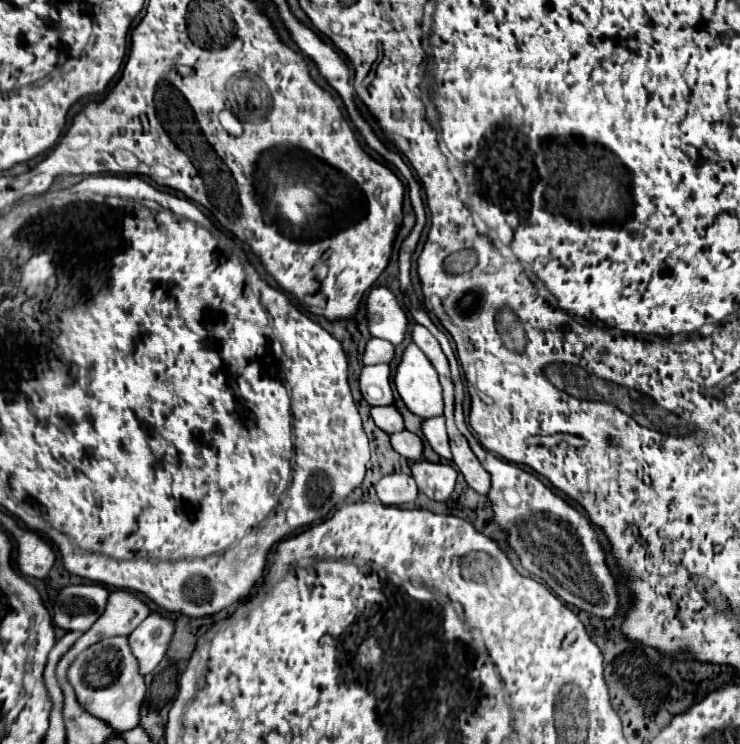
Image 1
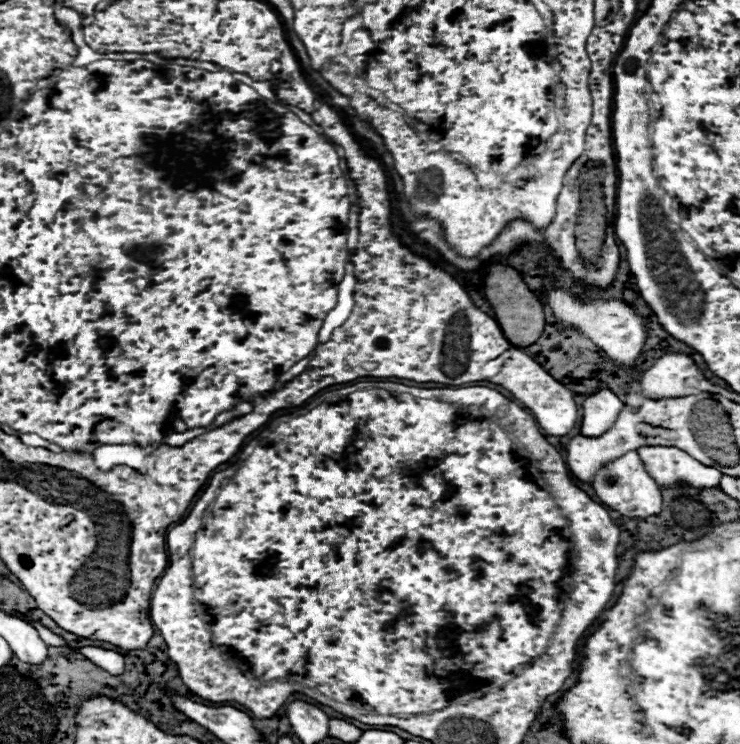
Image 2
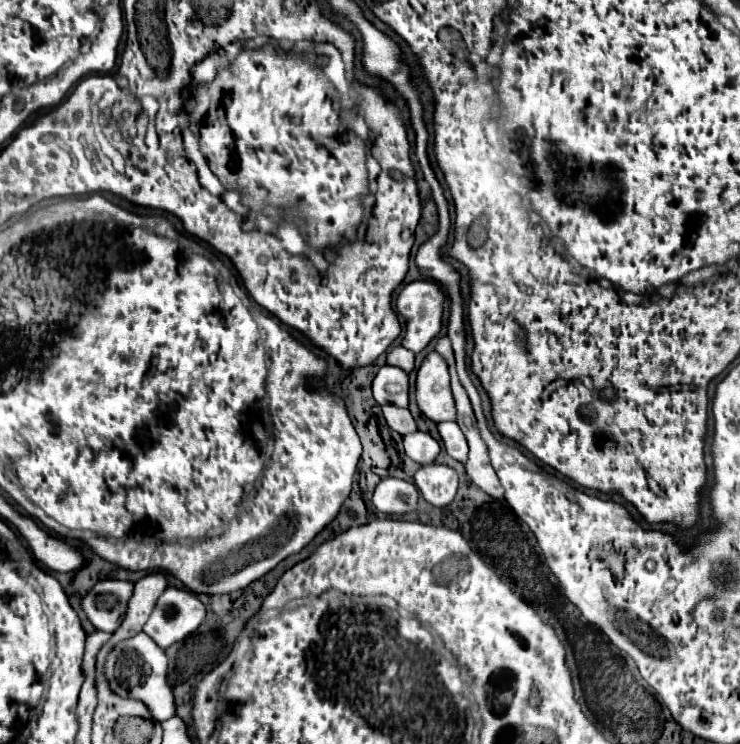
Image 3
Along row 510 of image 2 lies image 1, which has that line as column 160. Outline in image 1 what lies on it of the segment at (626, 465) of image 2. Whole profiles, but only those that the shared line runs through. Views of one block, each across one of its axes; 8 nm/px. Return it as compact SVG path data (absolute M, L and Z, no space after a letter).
M150 614L130 636L128 644L138 660L138 668L142 676L150 674L158 662L164 658L170 638L174 632L174 624L158 614Z

